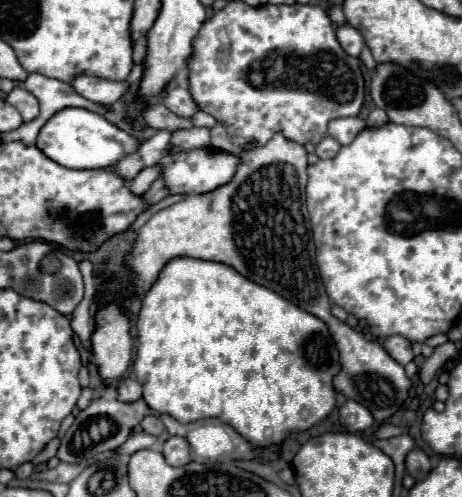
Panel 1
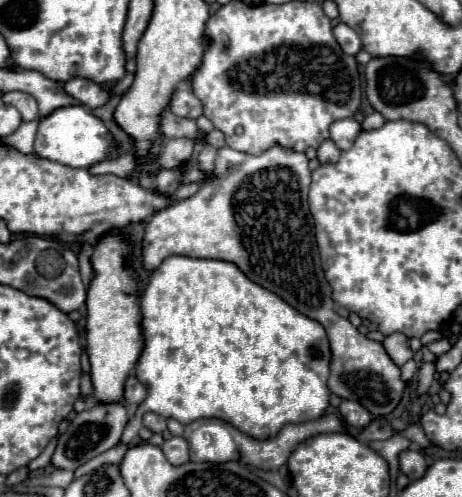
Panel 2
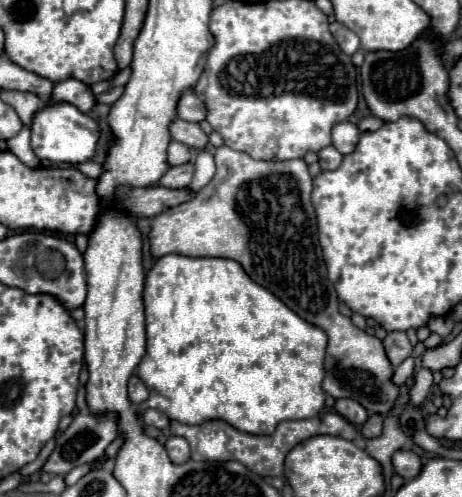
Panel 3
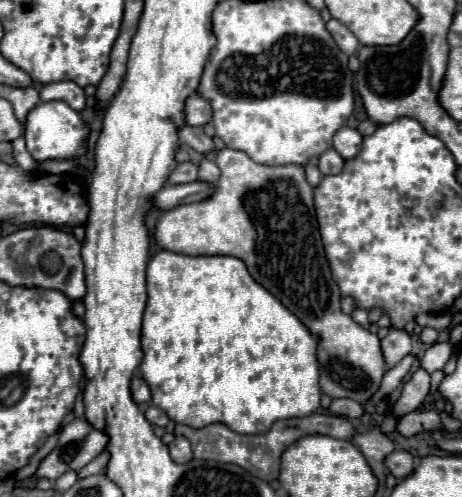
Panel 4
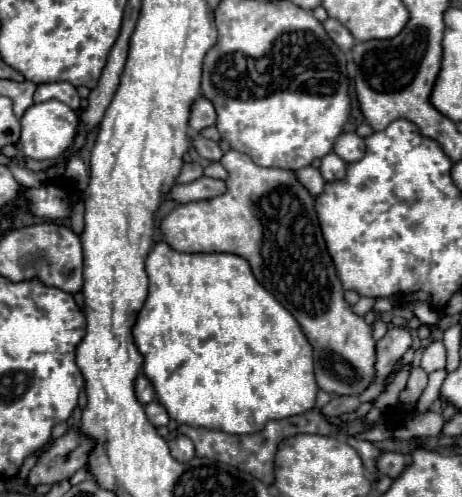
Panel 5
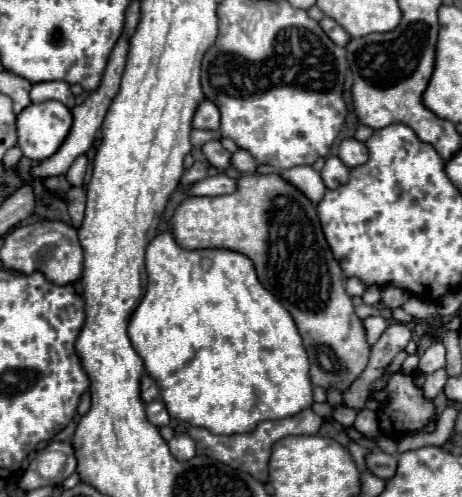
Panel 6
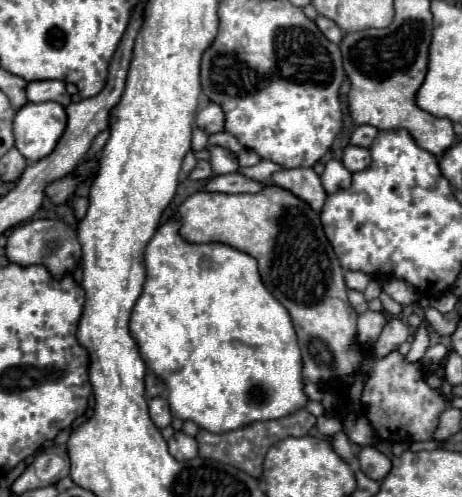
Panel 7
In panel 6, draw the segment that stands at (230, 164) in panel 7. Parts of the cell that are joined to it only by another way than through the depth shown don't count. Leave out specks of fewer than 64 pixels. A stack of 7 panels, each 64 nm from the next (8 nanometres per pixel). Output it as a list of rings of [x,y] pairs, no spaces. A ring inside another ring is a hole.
[[[206,142],[202,146],[202,154],[206,156],[206,160],[216,166],[218,170],[224,170],[230,166],[230,154],[222,148],[220,142]]]

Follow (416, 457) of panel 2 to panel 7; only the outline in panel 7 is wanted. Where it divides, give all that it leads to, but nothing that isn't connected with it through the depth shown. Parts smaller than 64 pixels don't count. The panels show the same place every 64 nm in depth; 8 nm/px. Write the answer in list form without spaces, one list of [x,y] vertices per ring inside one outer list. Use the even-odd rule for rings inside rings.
[[[372,446],[360,450],[358,458],[360,458],[362,472],[366,472],[372,480],[384,480],[392,470],[392,460]]]

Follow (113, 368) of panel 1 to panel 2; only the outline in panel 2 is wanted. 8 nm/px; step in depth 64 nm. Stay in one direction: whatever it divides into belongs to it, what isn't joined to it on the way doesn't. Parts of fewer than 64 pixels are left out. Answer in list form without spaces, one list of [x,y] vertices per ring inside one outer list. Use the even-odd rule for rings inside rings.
[[[108,234],[104,236],[96,246],[94,246],[94,254],[92,254],[92,266],[94,266],[94,280],[90,284],[90,290],[88,290],[88,300],[86,300],[86,340],[88,340],[88,356],[90,356],[90,364],[92,364],[92,370],[90,370],[90,376],[92,376],[92,384],[94,384],[94,394],[98,396],[100,402],[120,402],[122,400],[122,394],[124,394],[124,380],[128,376],[128,372],[136,366],[138,358],[140,358],[140,352],[142,352],[142,328],[140,328],[140,306],[138,306],[138,298],[134,296],[136,294],[136,288],[138,288],[138,278],[134,274],[132,268],[128,268],[124,264],[124,256],[128,254],[130,250],[130,244],[126,242],[126,236],[124,234]]]

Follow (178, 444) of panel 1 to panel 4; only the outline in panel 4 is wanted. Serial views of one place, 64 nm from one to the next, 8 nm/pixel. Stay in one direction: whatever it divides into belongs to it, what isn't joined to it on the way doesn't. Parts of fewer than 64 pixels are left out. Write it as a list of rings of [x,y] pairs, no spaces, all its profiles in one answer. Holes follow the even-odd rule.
[[[176,436],[170,444],[168,444],[170,456],[176,464],[186,464],[188,460],[192,460],[192,448],[190,442],[184,436]]]

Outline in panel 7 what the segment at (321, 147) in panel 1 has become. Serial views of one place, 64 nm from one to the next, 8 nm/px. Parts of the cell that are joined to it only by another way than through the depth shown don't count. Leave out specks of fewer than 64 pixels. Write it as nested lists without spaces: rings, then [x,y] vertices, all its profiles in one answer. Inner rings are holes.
[[[330,160],[322,172],[322,184],[324,184],[324,190],[328,194],[334,194],[338,190],[344,190],[348,188],[352,182],[352,172],[348,172],[344,168],[342,162],[338,160]]]

